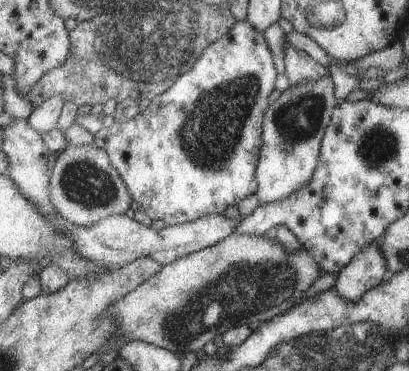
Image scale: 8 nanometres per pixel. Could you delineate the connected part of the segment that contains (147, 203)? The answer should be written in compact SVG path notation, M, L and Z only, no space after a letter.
M245 19L235 21L225 35L221 35L202 52L189 71L179 75L161 95L151 98L149 105L144 110L139 111L133 118L125 122L114 121L111 126L102 127L94 134L92 144L107 153L110 165L116 168L127 187L133 207L143 210L150 219L162 220L165 225L176 225L194 221L205 215L223 214L226 206L235 206L244 196L249 196L256 191L257 181L254 179L254 172L257 170L257 162L261 154L262 118L267 108L267 94L273 90L273 80L275 80L275 68L273 68L271 52L265 44L263 34Z

